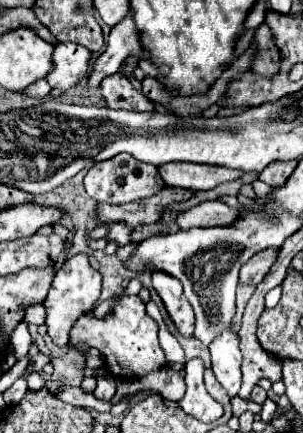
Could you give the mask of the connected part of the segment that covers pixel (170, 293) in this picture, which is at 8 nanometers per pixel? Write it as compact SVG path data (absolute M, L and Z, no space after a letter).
M152 273L152 285L160 295L170 319L176 325L176 331L184 337L194 337L194 311L188 299L182 295L182 283L170 277L168 273Z

